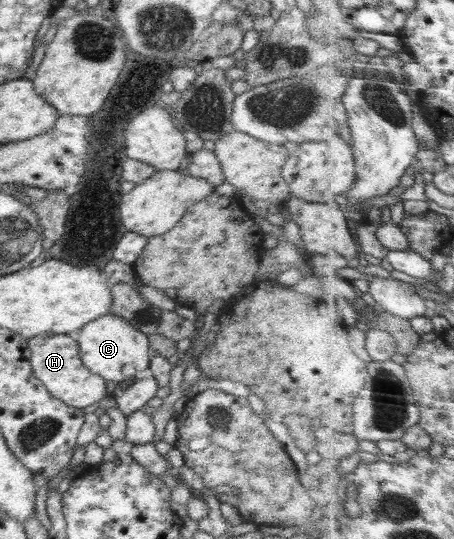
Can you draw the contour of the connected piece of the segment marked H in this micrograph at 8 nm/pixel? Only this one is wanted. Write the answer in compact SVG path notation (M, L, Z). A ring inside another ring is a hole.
M48 333L28 339L28 349L32 351L30 366L33 375L48 389L52 396L66 405L83 409L100 402L108 396L106 382L100 375L90 372L80 359L80 349L73 336Z

